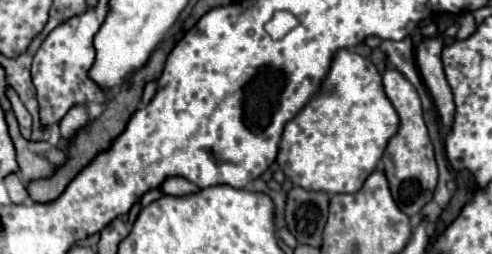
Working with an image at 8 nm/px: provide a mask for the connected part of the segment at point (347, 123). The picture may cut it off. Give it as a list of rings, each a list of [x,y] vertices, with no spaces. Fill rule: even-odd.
[[[342,48],[336,52],[332,68],[322,80],[316,96],[312,96],[312,100],[300,110],[300,114],[284,126],[284,136],[280,140],[276,162],[284,170],[286,178],[290,178],[292,184],[296,186],[308,190],[324,190],[330,194],[358,192],[364,180],[374,172],[376,162],[382,158],[388,140],[396,132],[398,132],[398,114],[388,96],[384,94],[382,76],[378,74],[376,66],[368,58],[348,48]]]

